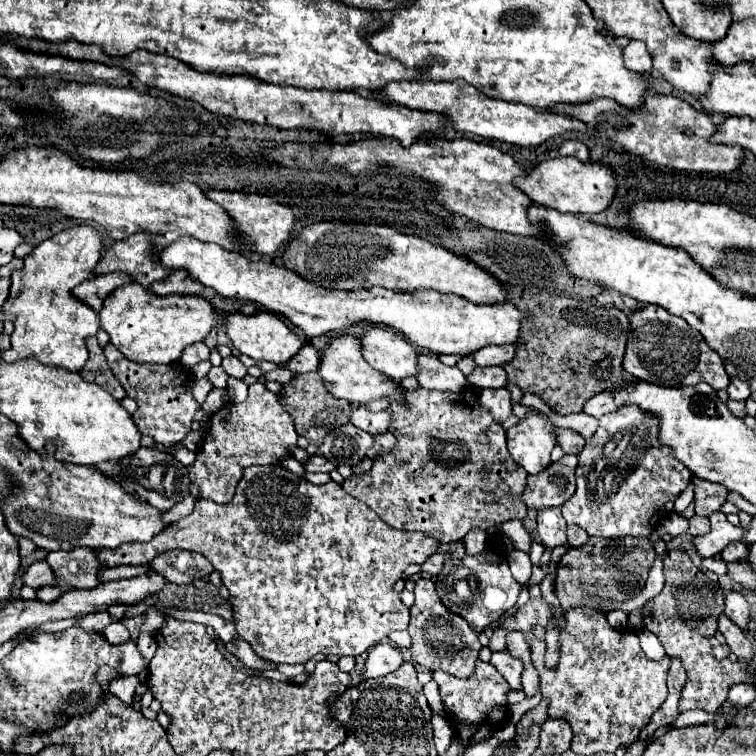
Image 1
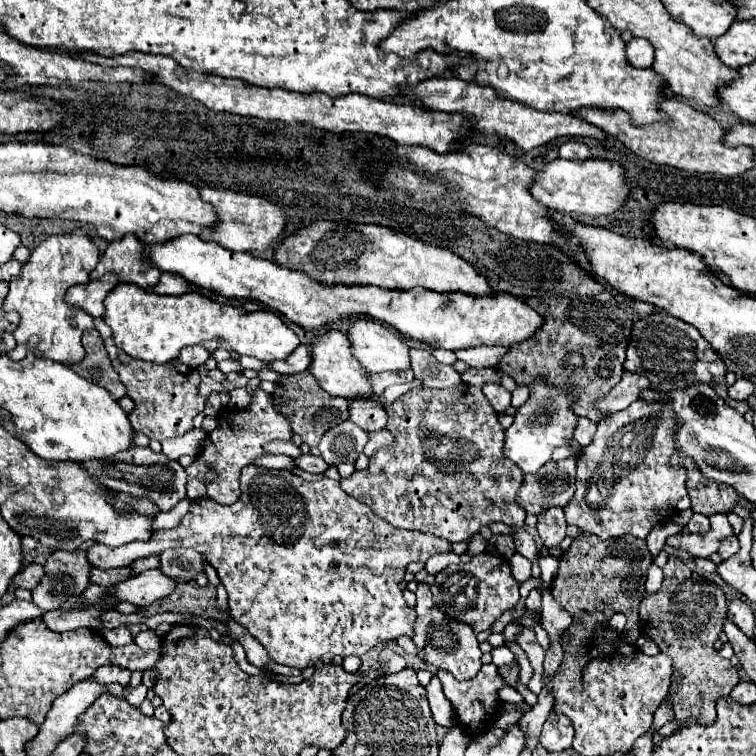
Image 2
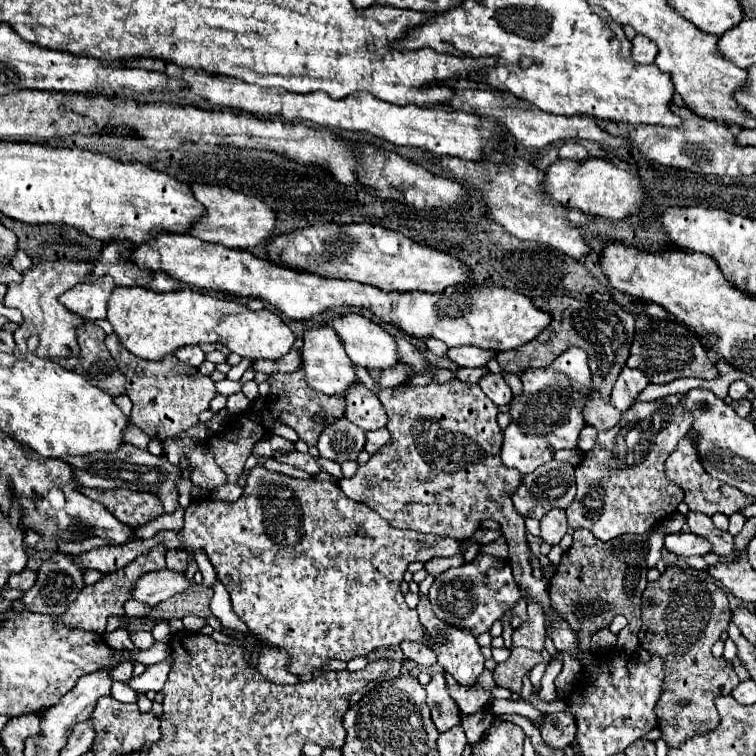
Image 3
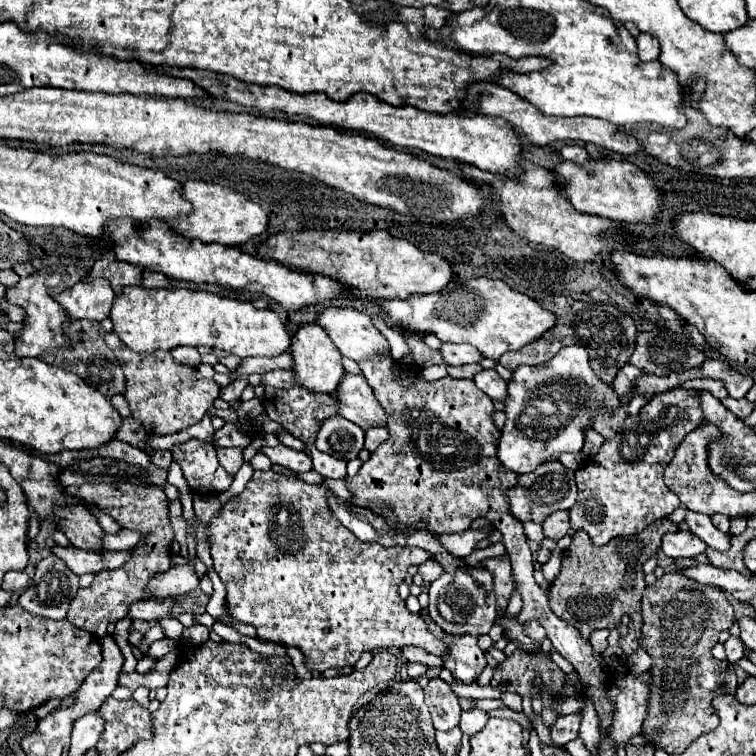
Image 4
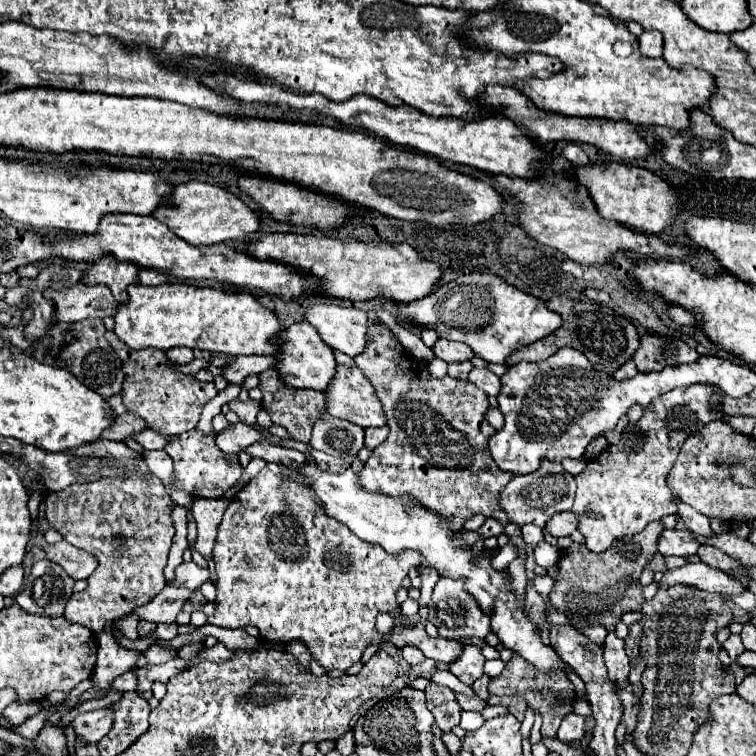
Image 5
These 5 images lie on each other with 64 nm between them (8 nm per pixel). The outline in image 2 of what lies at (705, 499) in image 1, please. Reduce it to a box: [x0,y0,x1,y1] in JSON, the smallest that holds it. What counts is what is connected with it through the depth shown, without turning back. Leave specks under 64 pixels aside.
[684,460,736,516]

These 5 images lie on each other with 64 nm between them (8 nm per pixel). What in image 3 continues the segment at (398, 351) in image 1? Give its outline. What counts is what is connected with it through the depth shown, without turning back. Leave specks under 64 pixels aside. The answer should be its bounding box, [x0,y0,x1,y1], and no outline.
[332,314,400,370]

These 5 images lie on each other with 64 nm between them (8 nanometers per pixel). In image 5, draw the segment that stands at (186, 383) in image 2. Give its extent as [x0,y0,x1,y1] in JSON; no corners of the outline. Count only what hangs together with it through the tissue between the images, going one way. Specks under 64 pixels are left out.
[106,332,218,436]

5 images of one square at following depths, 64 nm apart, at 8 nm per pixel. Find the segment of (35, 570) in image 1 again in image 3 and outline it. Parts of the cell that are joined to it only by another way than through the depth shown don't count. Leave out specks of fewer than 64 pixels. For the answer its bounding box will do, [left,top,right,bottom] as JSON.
[8,568,36,590]

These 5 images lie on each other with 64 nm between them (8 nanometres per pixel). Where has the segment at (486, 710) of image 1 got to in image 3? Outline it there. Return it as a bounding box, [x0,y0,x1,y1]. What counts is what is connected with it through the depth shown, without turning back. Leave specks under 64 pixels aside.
[444,670,496,712]

